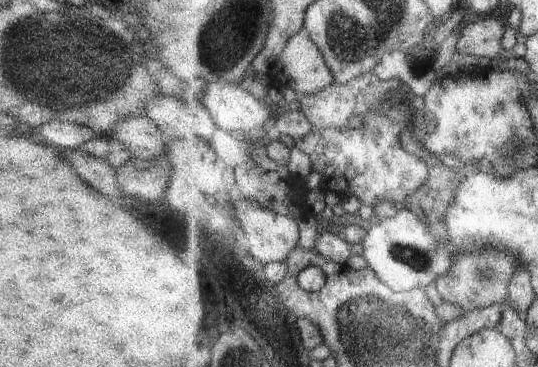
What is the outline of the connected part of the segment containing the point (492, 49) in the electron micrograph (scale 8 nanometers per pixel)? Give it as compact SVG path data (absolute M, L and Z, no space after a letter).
M489 16L486 19L465 23L462 30L457 35L455 49L460 55L474 55L475 57L486 57L493 59L498 54L498 49L502 49L501 41L505 36L508 25L504 18L494 18Z

